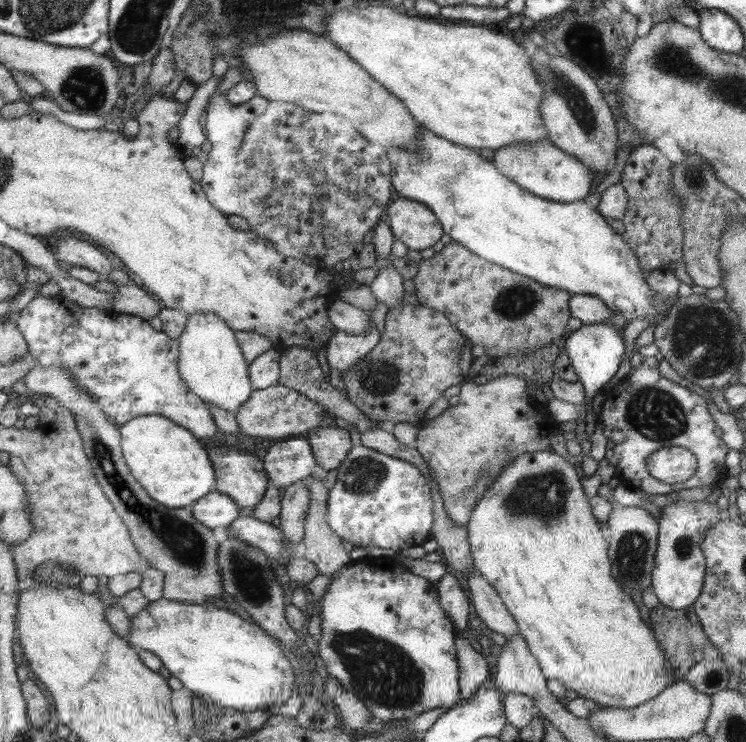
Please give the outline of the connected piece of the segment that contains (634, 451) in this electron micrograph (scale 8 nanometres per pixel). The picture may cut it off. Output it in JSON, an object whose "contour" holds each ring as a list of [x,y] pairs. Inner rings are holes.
{"contour":[[[644,357],[643,363],[632,373],[629,373],[628,380],[620,382],[616,385],[616,392],[612,392],[608,396],[608,400],[602,404],[600,420],[605,425],[603,434],[608,439],[605,460],[615,470],[616,476],[619,477],[622,484],[631,486],[639,491],[648,492],[648,494],[670,494],[670,492],[678,492],[686,488],[698,488],[698,486],[710,486],[727,477],[726,466],[724,466],[724,458],[728,452],[728,445],[714,434],[714,418],[708,414],[706,401],[700,398],[698,394],[688,387],[684,387],[662,377],[658,371],[659,357]],[[622,430],[626,436],[626,441],[622,443],[613,443],[610,441],[612,431]],[[664,447],[686,447],[690,449],[697,457],[697,470],[687,480],[678,484],[663,483],[650,476],[649,469],[646,468],[646,459]]]}

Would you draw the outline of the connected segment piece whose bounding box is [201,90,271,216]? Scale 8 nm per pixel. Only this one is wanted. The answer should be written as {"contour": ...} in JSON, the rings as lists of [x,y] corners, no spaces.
{"contour":[[[215,90],[210,97],[206,109],[206,137],[208,142],[212,144],[212,150],[208,154],[208,160],[204,164],[204,172],[202,177],[202,189],[209,196],[214,208],[221,209],[226,214],[242,214],[242,204],[240,204],[240,188],[238,184],[238,176],[236,176],[236,166],[238,149],[244,141],[244,136],[248,132],[248,128],[253,124],[254,120],[261,116],[270,107],[271,101],[266,97],[256,95],[248,102],[242,104],[231,103],[226,94]]]}

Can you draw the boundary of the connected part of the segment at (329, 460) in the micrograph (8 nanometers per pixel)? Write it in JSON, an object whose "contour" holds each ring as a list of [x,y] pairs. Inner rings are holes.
{"contour":[[[338,426],[312,429],[309,439],[317,463],[327,471],[337,469],[352,448],[349,430]]]}

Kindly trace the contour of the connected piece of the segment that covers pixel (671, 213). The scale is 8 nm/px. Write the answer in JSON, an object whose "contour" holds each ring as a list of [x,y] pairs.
{"contour":[[[650,144],[636,147],[629,157],[621,175],[622,187],[628,194],[627,213],[622,220],[625,231],[621,235],[635,252],[642,274],[654,270],[670,271],[670,264],[685,255],[684,232],[679,223],[682,203],[674,197],[670,185],[673,162]]]}

